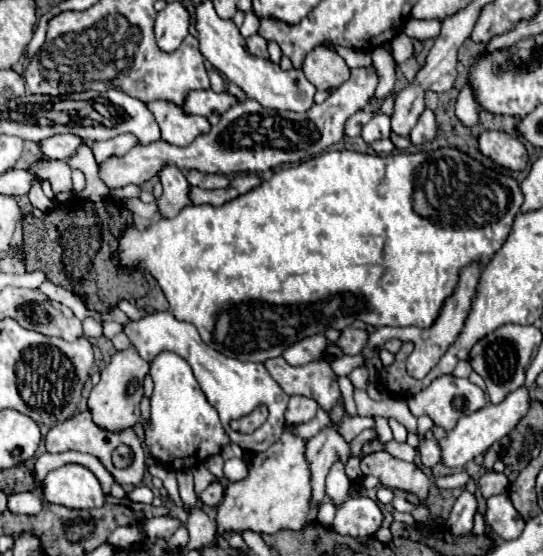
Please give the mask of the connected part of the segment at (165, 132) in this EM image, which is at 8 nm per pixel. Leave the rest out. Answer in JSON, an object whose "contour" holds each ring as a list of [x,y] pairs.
{"contour":[[[148,102],[162,132],[162,140],[174,146],[188,146],[194,138],[210,132],[210,122],[204,116],[180,114],[180,108],[170,102]]]}

